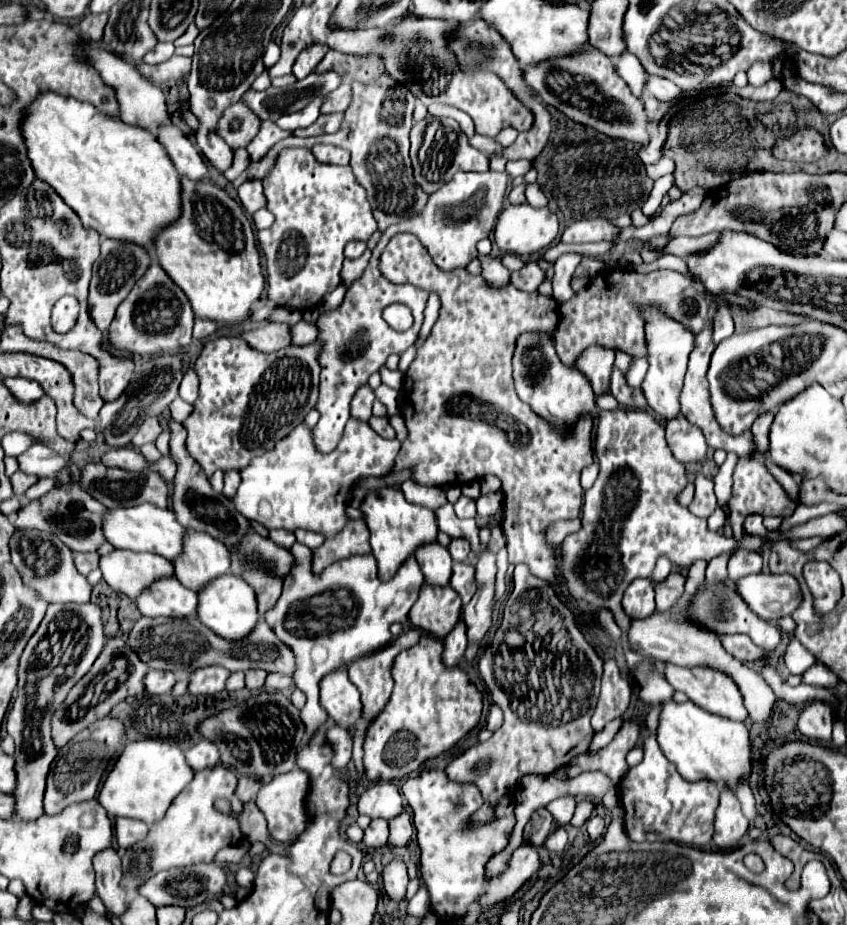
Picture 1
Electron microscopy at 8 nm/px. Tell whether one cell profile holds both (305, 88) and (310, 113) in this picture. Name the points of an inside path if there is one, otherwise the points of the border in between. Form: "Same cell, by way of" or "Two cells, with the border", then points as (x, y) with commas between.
Two cells, with the border (275, 120), (278, 120), (284, 114), (289, 114), (291, 112), (302, 110), (304, 107), (306, 107), (306, 105), (310, 104), (314, 97), (325, 98)

